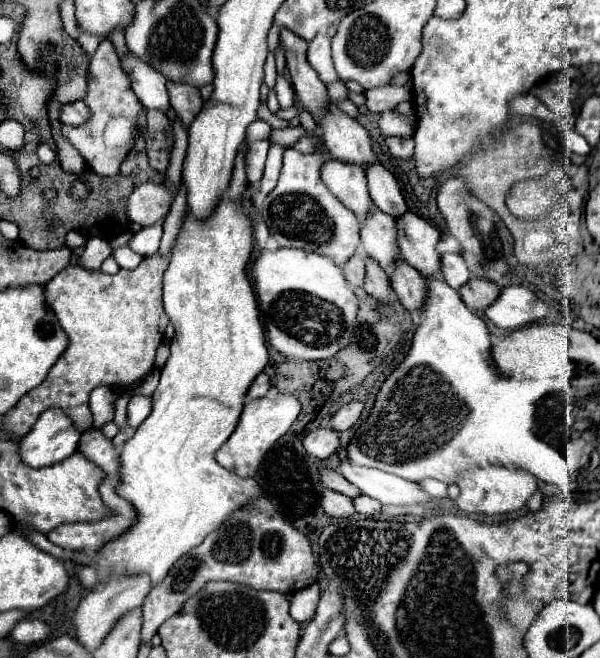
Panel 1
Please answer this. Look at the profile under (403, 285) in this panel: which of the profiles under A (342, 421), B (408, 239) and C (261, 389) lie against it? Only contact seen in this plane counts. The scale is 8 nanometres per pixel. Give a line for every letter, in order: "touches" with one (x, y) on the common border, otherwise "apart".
A: apart
B: touches (413, 267)
C: apart

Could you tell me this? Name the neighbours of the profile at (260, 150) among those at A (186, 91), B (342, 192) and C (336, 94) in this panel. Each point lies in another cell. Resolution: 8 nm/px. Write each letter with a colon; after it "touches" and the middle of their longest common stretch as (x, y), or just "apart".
A: apart
B: apart
C: apart

